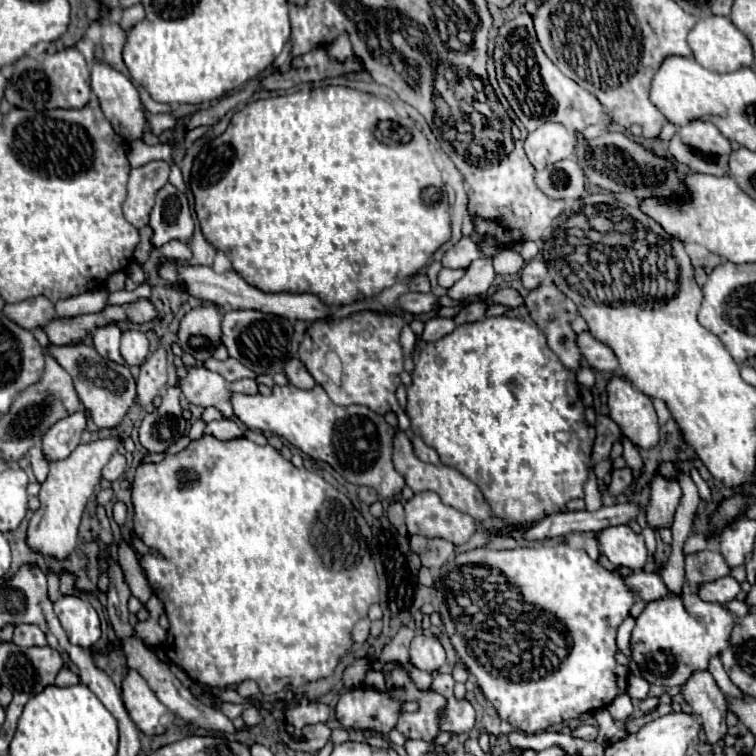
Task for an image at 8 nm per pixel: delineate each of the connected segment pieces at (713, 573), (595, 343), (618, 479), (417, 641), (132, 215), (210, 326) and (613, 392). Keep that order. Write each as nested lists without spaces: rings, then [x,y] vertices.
[[[708,551],[708,581],[714,581],[728,573],[730,573],[730,569],[726,567],[722,555],[718,551]]]
[[[588,331],[578,333],[576,345],[580,347],[580,353],[588,361],[590,367],[594,367],[598,371],[610,371],[610,373],[614,373],[618,369],[616,355],[604,343],[594,339]]]
[[[628,467],[624,469],[614,469],[612,473],[612,483],[608,485],[610,495],[620,495],[632,485],[632,471]]]
[[[416,635],[410,643],[410,663],[422,671],[436,671],[446,663],[444,647],[434,635]]]
[[[152,161],[144,167],[132,169],[128,177],[128,195],[124,201],[124,217],[142,229],[150,221],[156,191],[168,183],[170,165],[166,161]]]
[[[200,305],[184,315],[178,329],[178,345],[198,361],[212,357],[220,345],[220,307]]]
[[[614,375],[608,385],[610,419],[618,423],[622,433],[638,447],[650,449],[658,443],[658,417],[652,399],[620,375]]]

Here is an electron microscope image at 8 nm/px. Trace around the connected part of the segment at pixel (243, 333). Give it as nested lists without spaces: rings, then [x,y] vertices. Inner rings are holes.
[[[228,311],[222,321],[222,343],[228,355],[244,363],[258,375],[274,375],[284,371],[284,365],[298,353],[294,327],[288,319],[266,315],[262,311]]]

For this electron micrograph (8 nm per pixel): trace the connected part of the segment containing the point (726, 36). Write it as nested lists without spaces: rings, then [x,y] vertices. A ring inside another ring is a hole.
[[[706,15],[704,19],[698,19],[694,29],[688,33],[688,45],[692,49],[694,59],[704,69],[718,71],[718,73],[728,73],[740,67],[750,67],[754,61],[752,45],[746,39],[746,35],[740,29],[736,29],[728,17],[720,17],[720,15]]]

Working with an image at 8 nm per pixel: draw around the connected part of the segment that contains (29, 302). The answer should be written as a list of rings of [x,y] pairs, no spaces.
[[[42,295],[20,301],[20,303],[14,303],[14,305],[6,305],[4,313],[24,329],[44,327],[52,319],[56,319],[54,303],[50,299],[44,299]]]

